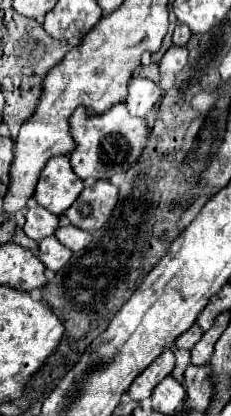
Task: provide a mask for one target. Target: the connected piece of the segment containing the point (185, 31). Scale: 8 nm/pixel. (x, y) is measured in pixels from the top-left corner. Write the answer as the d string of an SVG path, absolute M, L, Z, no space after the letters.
M177 24L175 26L175 32L173 32L173 44L185 46L189 38L191 38L191 30L185 24Z

